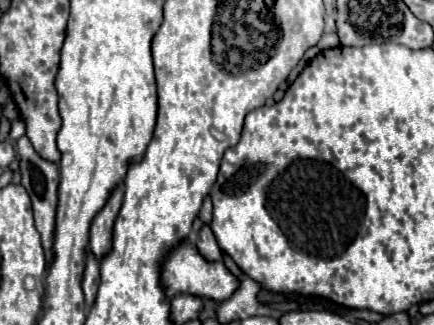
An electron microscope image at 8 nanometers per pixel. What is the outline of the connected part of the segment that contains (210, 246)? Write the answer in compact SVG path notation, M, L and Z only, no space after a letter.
M203 224L199 230L199 236L195 240L195 246L199 248L199 252L207 258L207 260L221 260L221 248L209 228L209 224Z

